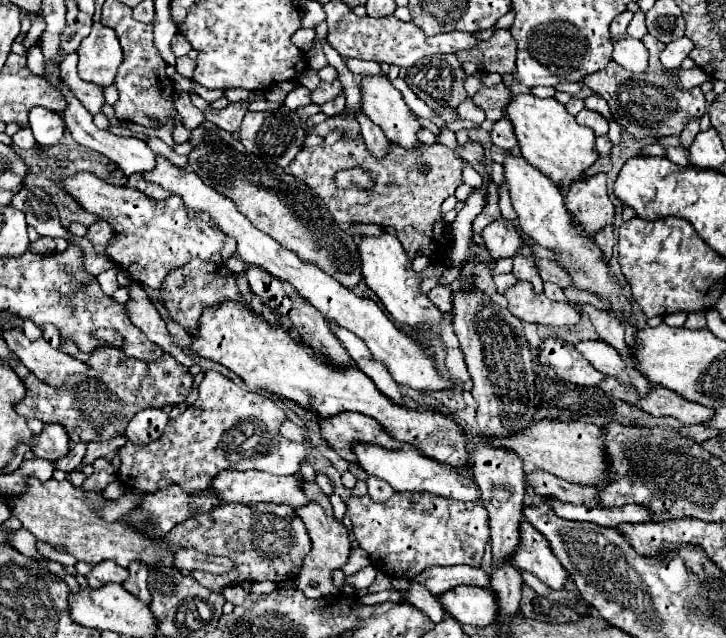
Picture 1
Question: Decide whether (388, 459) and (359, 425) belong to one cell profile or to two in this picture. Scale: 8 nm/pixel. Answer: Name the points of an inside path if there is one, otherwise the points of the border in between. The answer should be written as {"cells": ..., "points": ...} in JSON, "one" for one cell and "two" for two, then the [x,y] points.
{"cells":"two","points":[[358,465],[358,460],[354,451],[354,447],[356,445],[379,445],[380,447],[388,448],[389,450],[400,450],[403,446]]}

